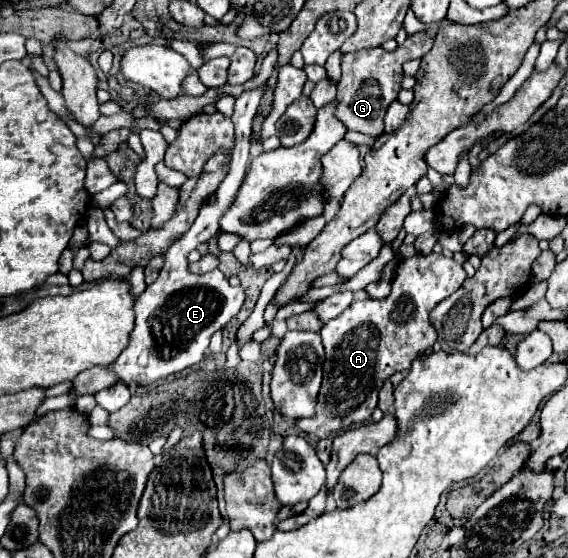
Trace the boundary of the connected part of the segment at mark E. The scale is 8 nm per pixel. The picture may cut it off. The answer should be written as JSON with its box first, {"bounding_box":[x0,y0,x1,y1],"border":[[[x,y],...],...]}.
{"bounding_box":[112,84,268,384],"border":[[[262,84],[254,90],[244,90],[234,104],[234,114],[232,114],[232,122],[236,128],[236,146],[232,152],[232,166],[228,170],[228,174],[224,176],[224,182],[220,182],[218,190],[216,190],[216,200],[212,206],[202,206],[198,212],[198,218],[194,220],[192,228],[184,234],[182,240],[174,242],[166,254],[164,254],[164,268],[160,270],[160,276],[154,284],[150,284],[144,294],[140,294],[136,298],[134,304],[134,312],[136,312],[136,326],[130,334],[130,342],[126,346],[126,350],[116,358],[116,362],[112,364],[112,370],[116,372],[116,376],[126,382],[126,384],[150,384],[158,378],[166,378],[170,374],[176,374],[188,366],[198,364],[210,344],[210,336],[218,330],[224,328],[242,308],[246,294],[244,288],[238,286],[230,286],[226,276],[218,270],[216,274],[216,290],[210,290],[210,276],[198,276],[198,274],[190,274],[188,270],[188,260],[186,256],[204,240],[210,240],[216,232],[218,232],[218,222],[220,218],[230,210],[240,182],[244,180],[246,174],[246,166],[250,160],[250,146],[252,146],[252,118],[260,106],[260,94],[264,94],[264,90],[268,90],[268,84]]]}

